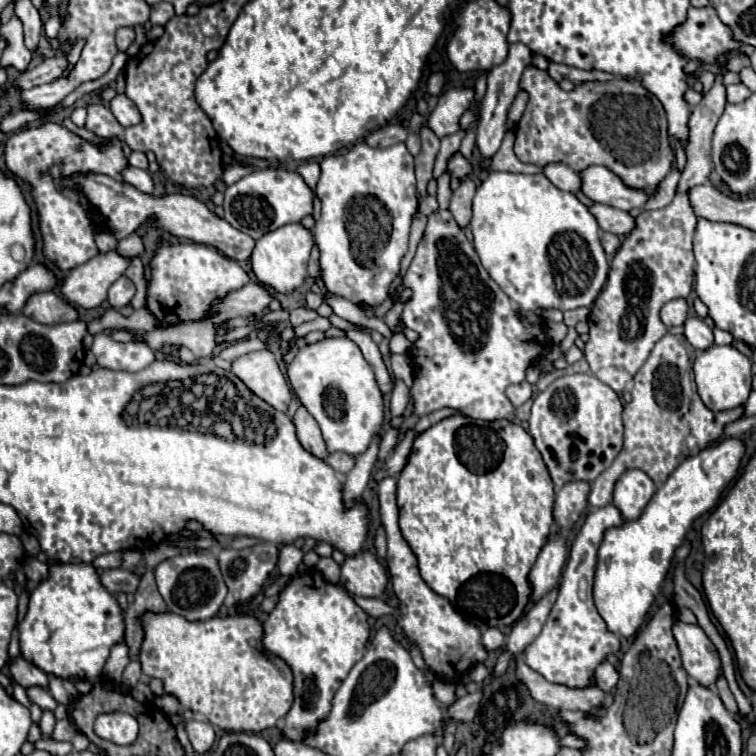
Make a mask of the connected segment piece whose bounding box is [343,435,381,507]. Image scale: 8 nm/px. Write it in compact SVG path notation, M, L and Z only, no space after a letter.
M375 435L371 445L367 447L367 451L355 457L355 461L357 461L355 467L345 475L345 481L343 481L343 503L345 503L345 507L353 507L359 503L363 489L369 483L371 469L373 469L375 459L377 459L379 443L381 443L381 435Z

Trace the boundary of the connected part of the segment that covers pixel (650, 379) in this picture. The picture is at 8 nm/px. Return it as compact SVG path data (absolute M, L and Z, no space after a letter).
M665 335L653 347L649 359L635 375L633 401L625 405L623 425L625 443L609 469L605 469L593 483L589 503L591 507L605 507L613 501L613 485L625 469L645 471L653 483L665 479L665 469L677 469L681 461L707 449L711 443L721 441L725 425L737 421L745 413L745 405L731 411L711 411L697 397L693 381L695 349L685 335Z

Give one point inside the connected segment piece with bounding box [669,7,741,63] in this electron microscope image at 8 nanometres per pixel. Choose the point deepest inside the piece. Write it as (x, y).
(703, 37)

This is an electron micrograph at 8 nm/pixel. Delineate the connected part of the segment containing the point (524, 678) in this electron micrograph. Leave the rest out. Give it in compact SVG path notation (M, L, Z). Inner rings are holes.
M515 655L515 675L517 675L517 681L521 681L527 687L529 695L537 703L543 703L555 709L561 707L561 709L571 709L571 711L579 709L579 711L591 713L603 707L603 701L605 701L605 693L595 685L585 689L569 689L569 687L545 681L539 673L527 667L521 655Z

